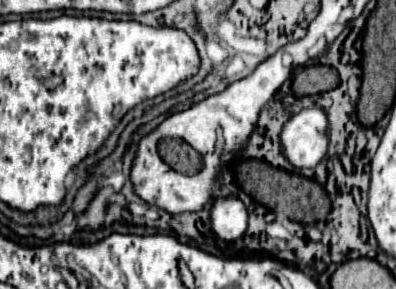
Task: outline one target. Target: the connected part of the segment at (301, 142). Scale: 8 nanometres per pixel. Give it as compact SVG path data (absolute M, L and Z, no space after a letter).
M312 106L294 114L284 126L280 140L286 158L296 168L314 168L328 150L328 116L322 108Z

